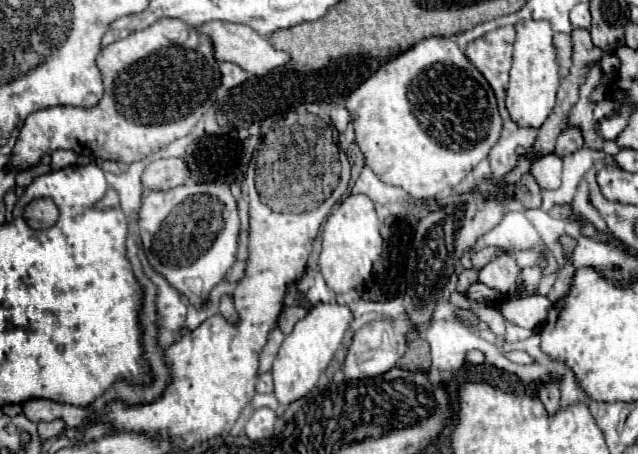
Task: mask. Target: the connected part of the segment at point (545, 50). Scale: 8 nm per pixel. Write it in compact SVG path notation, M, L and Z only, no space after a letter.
M519 21L515 29L517 29L517 41L507 85L507 111L517 125L539 129L551 115L561 85L557 49L553 43L553 29L549 21Z

